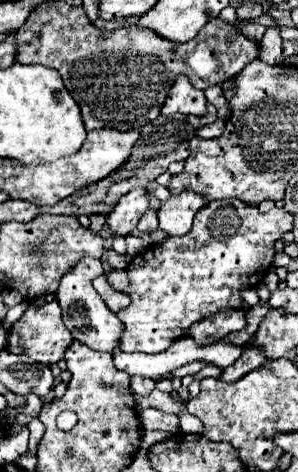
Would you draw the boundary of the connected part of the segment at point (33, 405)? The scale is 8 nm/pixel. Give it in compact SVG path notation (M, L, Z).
M27 396L27 406L25 406L25 410L17 416L17 422L29 424L33 418L39 416L41 408L43 408L43 402L41 402L39 396Z

